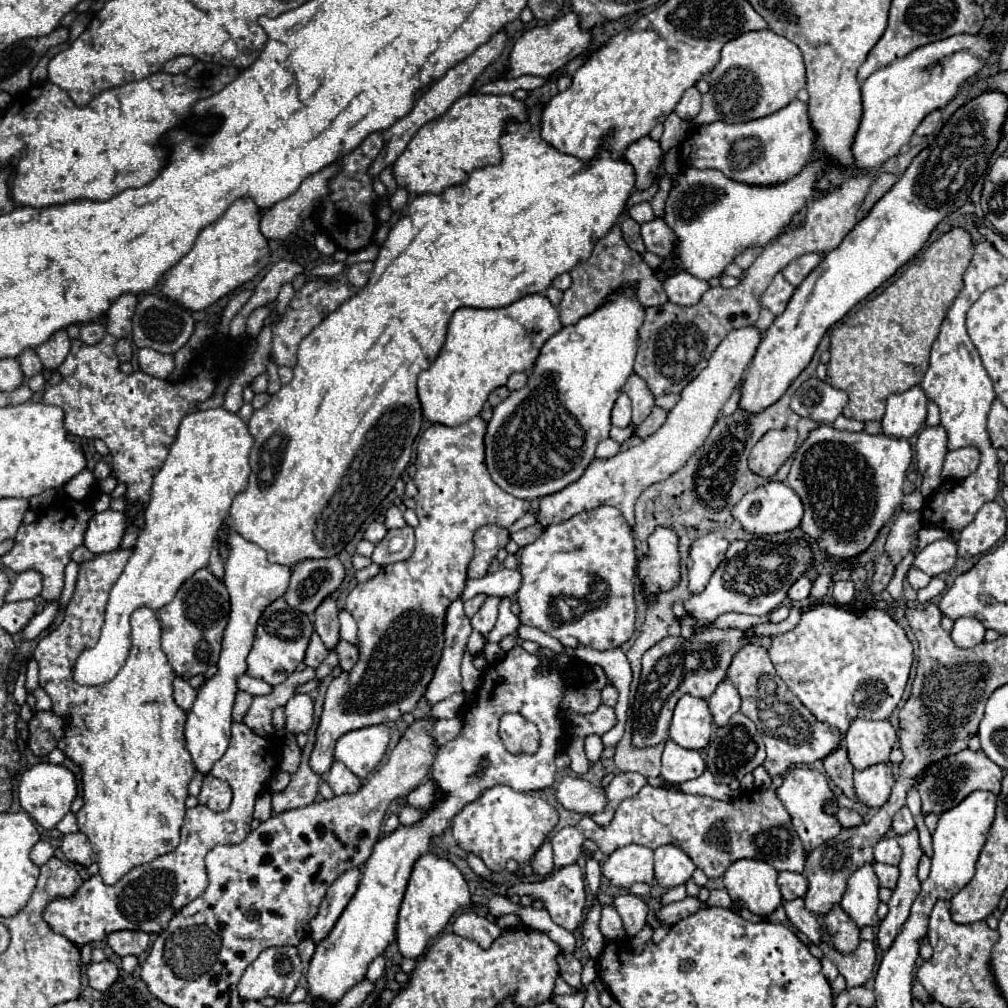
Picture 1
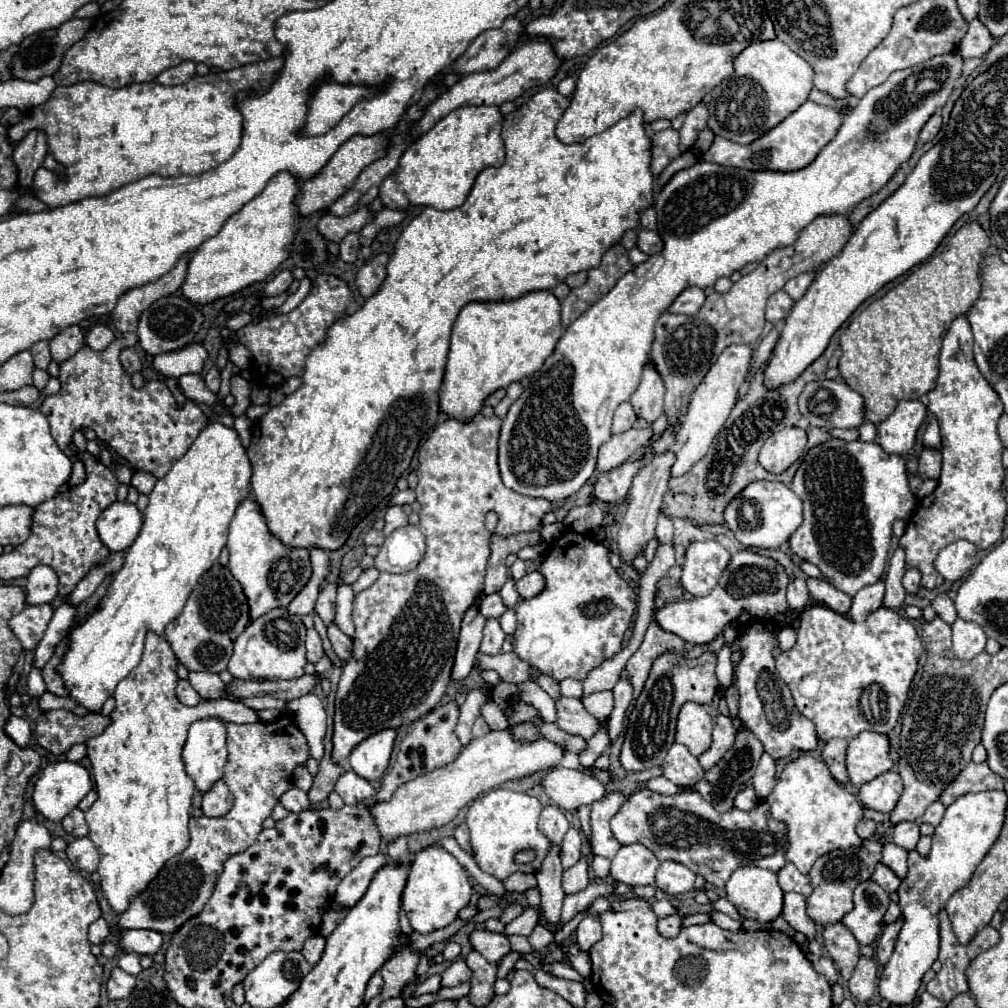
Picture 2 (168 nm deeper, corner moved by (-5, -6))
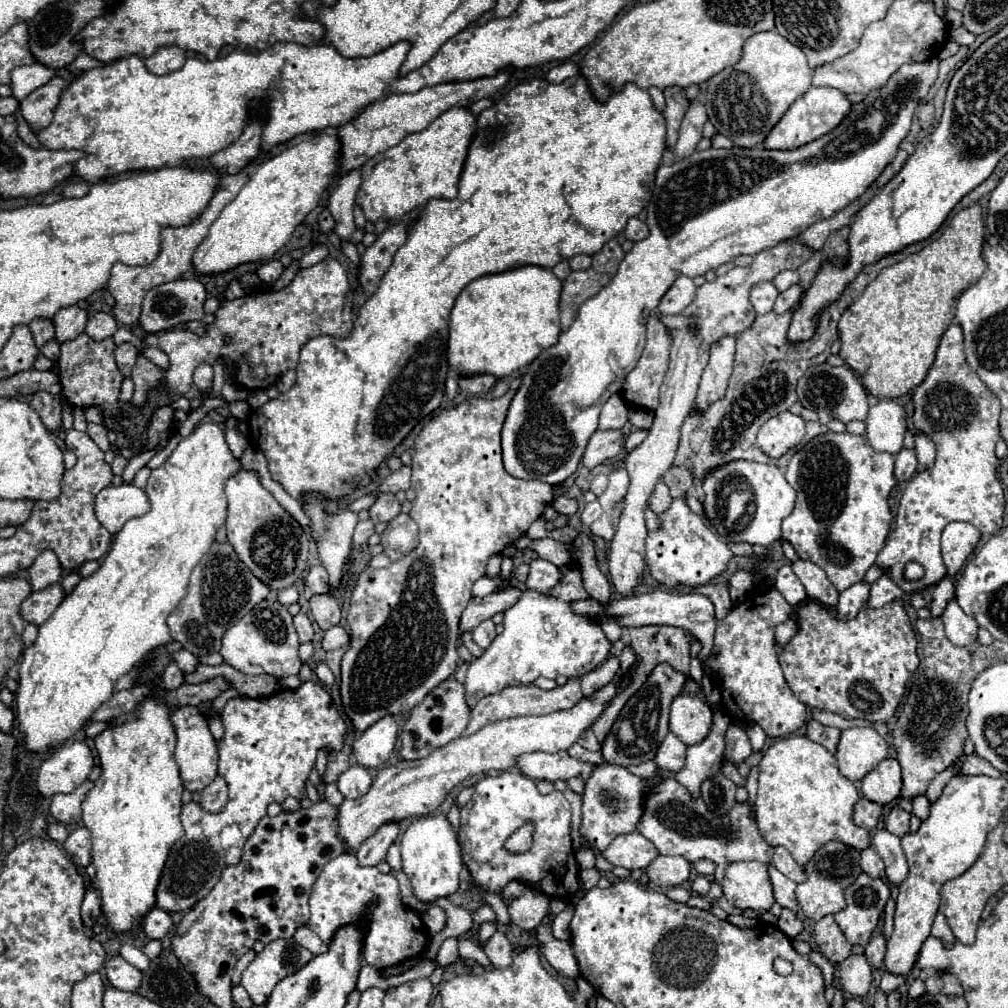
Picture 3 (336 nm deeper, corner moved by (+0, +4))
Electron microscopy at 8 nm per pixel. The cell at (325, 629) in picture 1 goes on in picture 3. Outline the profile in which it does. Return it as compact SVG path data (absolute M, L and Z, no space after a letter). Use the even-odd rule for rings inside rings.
M321 564L311 566L311 570L307 574L307 586L313 590L313 594L327 594L329 592L325 566L321 566Z

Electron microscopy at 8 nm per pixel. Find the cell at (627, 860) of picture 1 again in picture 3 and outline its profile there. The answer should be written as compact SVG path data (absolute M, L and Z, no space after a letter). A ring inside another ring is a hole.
M639 832L617 836L605 852L601 852L613 866L629 870L645 870L657 856L657 848Z

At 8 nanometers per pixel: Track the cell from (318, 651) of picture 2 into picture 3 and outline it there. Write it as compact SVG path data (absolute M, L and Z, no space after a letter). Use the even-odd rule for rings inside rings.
M299 612L297 616L293 616L293 622L295 622L297 634L299 634L299 642L301 642L301 644L303 644L303 642L311 642L315 630L313 630L313 624L311 624L309 616L303 614L303 612Z

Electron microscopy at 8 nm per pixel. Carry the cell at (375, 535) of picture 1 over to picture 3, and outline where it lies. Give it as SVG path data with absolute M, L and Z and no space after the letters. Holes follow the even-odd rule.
M371 520L359 522L355 528L355 534L353 534L353 546L363 546L373 532L375 532L375 524Z

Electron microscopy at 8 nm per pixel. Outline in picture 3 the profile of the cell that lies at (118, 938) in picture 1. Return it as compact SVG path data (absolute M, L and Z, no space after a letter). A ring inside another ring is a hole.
M153 908L143 916L143 932L149 940L161 940L169 932L171 924L173 924L171 914L159 908Z

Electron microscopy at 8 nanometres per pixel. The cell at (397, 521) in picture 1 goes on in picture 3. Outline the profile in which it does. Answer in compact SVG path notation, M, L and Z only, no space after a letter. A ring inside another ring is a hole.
M391 492L389 494L381 494L377 498L377 502L371 506L369 514L371 514L371 520L375 524L379 524L379 522L391 522L397 514L401 514L401 504L397 502L395 494L391 494Z

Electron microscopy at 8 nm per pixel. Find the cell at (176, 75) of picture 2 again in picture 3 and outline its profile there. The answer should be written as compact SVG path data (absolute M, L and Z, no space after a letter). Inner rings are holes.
M177 46L161 48L151 58L145 58L145 66L149 68L149 72L153 72L157 76L175 72L183 64L185 64L185 50L177 48Z

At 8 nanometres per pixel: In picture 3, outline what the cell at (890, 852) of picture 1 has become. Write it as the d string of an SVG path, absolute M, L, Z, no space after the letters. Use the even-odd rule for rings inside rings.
M877 830L873 836L873 848L879 852L879 856L885 862L887 878L893 884L901 884L909 872L905 852L901 848L901 838L893 836L887 830Z

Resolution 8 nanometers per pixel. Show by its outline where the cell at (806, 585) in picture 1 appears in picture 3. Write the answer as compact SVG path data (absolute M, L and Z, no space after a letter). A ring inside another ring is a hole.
M785 564L785 566L779 568L779 572L777 572L777 576L775 576L775 588L783 594L783 598L785 598L791 606L797 606L797 604L801 604L803 600L807 600L805 588L803 588L803 584L799 582L799 578L793 574L791 564Z

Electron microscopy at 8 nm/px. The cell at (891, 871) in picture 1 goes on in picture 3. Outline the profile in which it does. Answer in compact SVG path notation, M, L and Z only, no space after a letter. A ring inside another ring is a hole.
M869 846L861 852L859 864L861 864L861 870L865 874L869 874L871 878L885 878L885 864L873 846Z

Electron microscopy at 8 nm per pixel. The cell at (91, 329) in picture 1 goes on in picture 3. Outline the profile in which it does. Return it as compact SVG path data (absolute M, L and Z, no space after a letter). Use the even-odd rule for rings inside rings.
M97 312L89 318L87 322L87 328L85 328L85 334L93 340L105 340L109 336L113 336L113 332L117 330L117 322L111 314L107 312Z

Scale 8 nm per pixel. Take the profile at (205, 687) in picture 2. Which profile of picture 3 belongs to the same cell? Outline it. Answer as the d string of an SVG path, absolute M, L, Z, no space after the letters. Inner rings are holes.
M187 650L173 652L173 654L171 654L171 658L175 660L175 664L177 664L185 674L191 674L191 672L195 672L195 670L197 670L199 660L197 660L191 652L187 652Z

